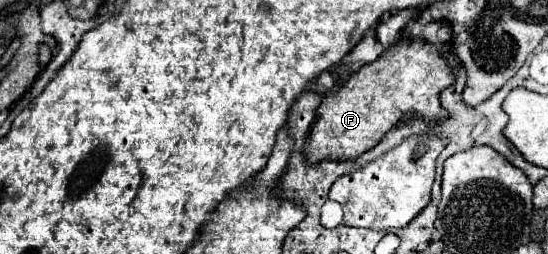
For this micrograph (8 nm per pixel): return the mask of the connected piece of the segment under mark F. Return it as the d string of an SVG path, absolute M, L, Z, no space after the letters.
M424 41L398 43L382 53L374 63L364 65L352 73L348 81L330 89L316 111L314 127L302 147L308 163L324 159L348 161L366 153L408 113L414 111L422 117L442 115L444 109L438 101L442 89L454 83L454 73L438 55L436 47Z

